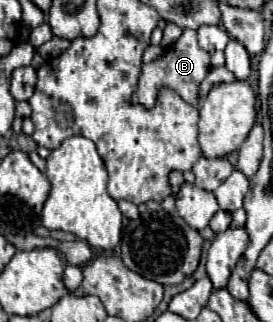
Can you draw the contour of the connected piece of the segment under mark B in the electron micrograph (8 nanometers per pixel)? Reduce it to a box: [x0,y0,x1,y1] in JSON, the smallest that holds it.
[132,29,210,107]

